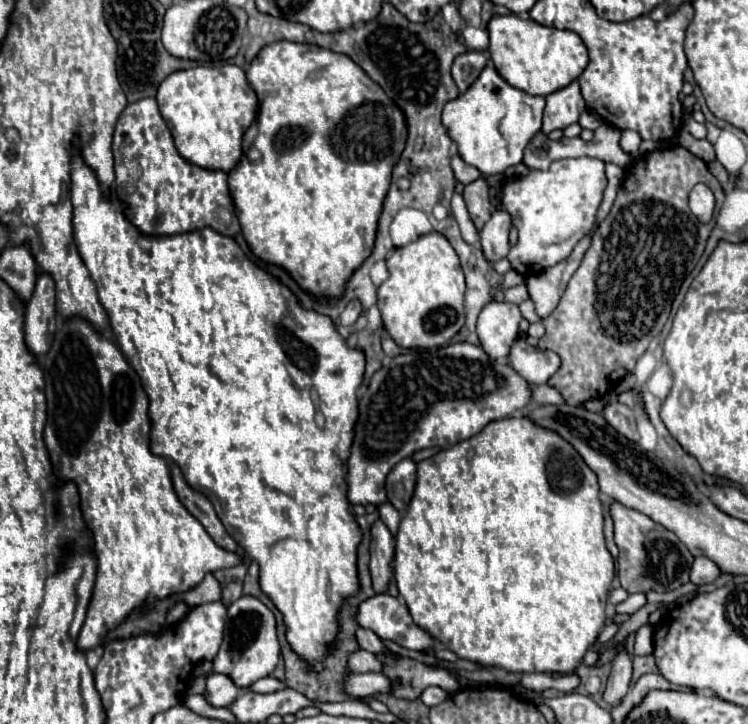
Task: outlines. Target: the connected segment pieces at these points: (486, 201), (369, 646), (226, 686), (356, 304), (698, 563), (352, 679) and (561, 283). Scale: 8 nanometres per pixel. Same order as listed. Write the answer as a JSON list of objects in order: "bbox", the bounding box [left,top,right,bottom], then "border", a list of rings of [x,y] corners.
[{"bbox":[464,177,492,231],"border":[[[478,177],[474,183],[468,183],[464,187],[464,201],[470,211],[470,217],[480,231],[484,223],[492,215],[492,203],[490,203],[490,185],[484,177]]]},{"bbox":[356,627,388,653],"border":[[[364,627],[356,629],[356,643],[358,643],[362,649],[370,651],[370,653],[380,653],[382,649],[388,651],[388,649],[382,645],[382,641],[378,639],[378,635],[374,635],[374,631],[364,629]]]},{"bbox":[204,673,238,707],"border":[[[210,673],[206,677],[206,693],[204,693],[204,697],[214,707],[226,707],[238,697],[238,687],[234,685],[234,681],[228,675]]]},{"bbox":[340,301,362,325],"border":[[[350,301],[348,305],[346,305],[346,309],[342,311],[342,315],[340,315],[340,325],[354,325],[356,323],[356,319],[360,317],[360,313],[362,313],[362,305],[360,305],[360,301]]]},{"bbox":[690,557,720,583],"border":[[[696,557],[694,565],[692,565],[692,573],[690,573],[690,581],[692,583],[710,583],[720,575],[718,565],[708,559],[708,557]]]},{"bbox":[344,673,390,697],"border":[[[354,673],[344,677],[344,693],[348,697],[368,697],[374,693],[386,693],[390,681],[380,673]]]},{"bbox":[526,237,590,319],"border":[[[584,237],[574,247],[570,257],[556,263],[554,267],[548,267],[546,271],[542,271],[538,275],[532,275],[526,281],[530,299],[534,301],[534,307],[536,307],[536,313],[538,313],[540,319],[546,319],[546,315],[550,315],[554,311],[554,307],[558,305],[558,301],[564,295],[570,277],[578,269],[588,245],[590,245],[590,237]]]}]

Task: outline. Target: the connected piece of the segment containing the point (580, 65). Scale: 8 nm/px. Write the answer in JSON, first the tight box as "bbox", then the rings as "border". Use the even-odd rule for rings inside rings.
{"bbox":[488,13,588,95],"border":[[[514,13],[494,15],[488,23],[490,45],[488,53],[494,67],[512,87],[530,95],[550,95],[572,83],[588,65],[588,51],[574,31],[560,31],[538,25],[532,19],[522,19]]]}

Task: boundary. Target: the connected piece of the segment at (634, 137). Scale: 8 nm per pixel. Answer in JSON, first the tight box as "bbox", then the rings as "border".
{"bbox":[620,131,640,155],"border":[[[622,131],[622,139],[620,139],[620,145],[624,147],[624,151],[632,153],[632,155],[638,155],[638,145],[640,145],[640,135],[636,131]]]}

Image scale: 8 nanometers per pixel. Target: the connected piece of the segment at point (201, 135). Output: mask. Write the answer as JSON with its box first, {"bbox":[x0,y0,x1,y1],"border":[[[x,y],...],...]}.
{"bbox":[156,63,258,171],"border":[[[232,63],[222,67],[192,67],[170,73],[156,93],[160,113],[174,137],[178,153],[204,169],[230,171],[242,157],[242,135],[258,113],[258,97],[246,73]]]}

